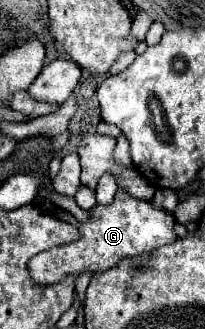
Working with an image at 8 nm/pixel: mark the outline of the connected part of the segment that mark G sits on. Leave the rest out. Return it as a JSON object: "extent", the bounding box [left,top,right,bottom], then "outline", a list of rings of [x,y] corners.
{"extent":[28,188,178,286],"outline":[[[118,188],[112,204],[108,206],[98,204],[92,210],[88,210],[88,220],[78,224],[80,232],[78,240],[66,246],[54,246],[46,252],[40,252],[28,262],[30,278],[38,286],[52,286],[64,280],[64,276],[78,278],[84,272],[96,274],[110,270],[118,266],[118,262],[124,258],[148,258],[156,248],[178,240],[174,224],[176,218],[166,210],[160,210],[146,200],[132,198],[130,194],[126,194],[126,190]]]}

